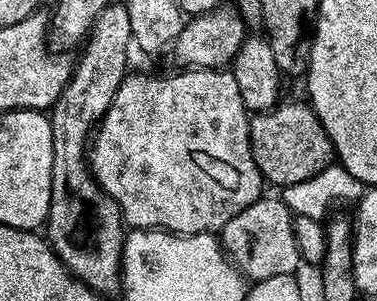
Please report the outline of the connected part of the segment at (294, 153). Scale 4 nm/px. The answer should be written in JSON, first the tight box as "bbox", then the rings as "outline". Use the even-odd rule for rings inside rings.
{"bbox":[248,100,334,188],"outline":[[[284,100],[273,106],[271,110],[253,113],[248,127],[250,152],[254,156],[254,164],[258,164],[258,172],[265,183],[272,185],[273,182],[276,188],[309,180],[334,162],[330,136],[326,136],[326,128],[322,128],[318,116],[307,101]]]}

